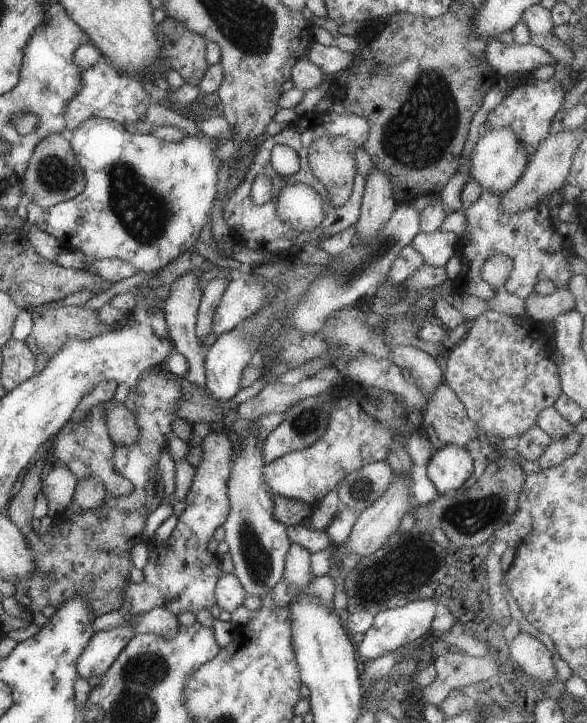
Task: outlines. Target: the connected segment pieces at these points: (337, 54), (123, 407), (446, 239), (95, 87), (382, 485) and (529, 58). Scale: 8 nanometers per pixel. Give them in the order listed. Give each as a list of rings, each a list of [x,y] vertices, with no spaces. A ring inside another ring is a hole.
[[[316,42],[307,48],[306,58],[332,79],[342,70],[350,68],[357,59],[353,52],[343,51],[334,45],[327,47]]]
[[[114,399],[109,401],[106,408],[106,425],[115,446],[138,444],[140,426],[128,403],[121,404]]]
[[[436,230],[429,236],[418,233],[410,245],[422,254],[423,262],[428,266],[444,267],[455,256],[459,239],[454,232]]]
[[[100,60],[95,66],[84,70],[80,74],[80,78],[80,90],[66,108],[65,135],[71,135],[82,122],[90,120],[90,118],[104,118],[110,122],[118,122],[124,127],[126,124],[135,125],[145,119],[150,106],[149,95],[137,78],[132,78],[132,76],[116,70],[110,60]]]
[[[387,460],[351,472],[337,488],[340,503],[346,509],[361,513],[386,494],[394,475]]]
[[[498,39],[488,41],[485,57],[488,66],[504,78],[532,73],[544,66],[557,64],[555,58],[547,50],[532,43],[520,45],[505,43]]]

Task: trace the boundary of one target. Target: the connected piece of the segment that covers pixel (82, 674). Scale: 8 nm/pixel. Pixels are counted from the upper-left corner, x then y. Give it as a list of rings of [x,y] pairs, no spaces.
[[[122,624],[108,632],[95,631],[78,658],[79,678],[102,677],[136,633],[137,629],[134,626],[122,626]]]

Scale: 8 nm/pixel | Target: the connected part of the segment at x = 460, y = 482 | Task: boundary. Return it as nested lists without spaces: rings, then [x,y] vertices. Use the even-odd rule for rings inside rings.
[[[448,444],[436,450],[427,465],[427,475],[440,495],[460,491],[467,486],[474,470],[474,460],[466,447]]]

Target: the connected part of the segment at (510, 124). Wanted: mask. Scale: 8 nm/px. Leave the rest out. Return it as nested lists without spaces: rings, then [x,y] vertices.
[[[521,77],[520,83],[514,88],[510,88],[510,92],[506,94],[506,98],[488,114],[487,131],[494,128],[510,128],[512,132],[516,132],[518,140],[524,146],[524,152],[528,157],[532,156],[538,148],[538,144],[548,137],[550,127],[554,121],[554,116],[560,110],[565,100],[565,88],[555,79],[546,81],[534,79],[532,84],[528,84]]]

